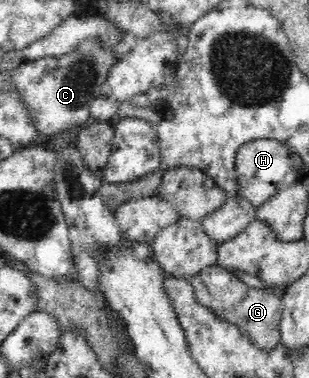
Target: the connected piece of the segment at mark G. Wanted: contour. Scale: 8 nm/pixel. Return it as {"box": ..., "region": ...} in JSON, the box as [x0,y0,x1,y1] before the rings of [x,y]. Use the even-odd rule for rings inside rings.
{"box":[190,266,283,354],"region":[[[221,266],[207,268],[199,276],[190,280],[195,299],[201,306],[211,311],[217,319],[236,324],[247,333],[252,344],[260,351],[270,354],[281,345],[280,324],[283,318],[283,298],[276,297],[269,291],[258,291],[236,280],[229,270]]]}

